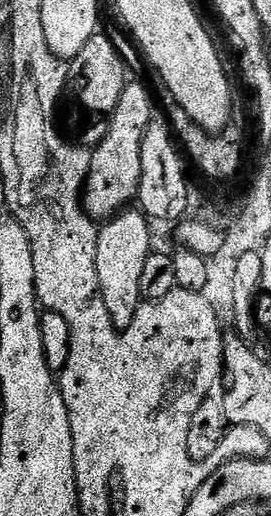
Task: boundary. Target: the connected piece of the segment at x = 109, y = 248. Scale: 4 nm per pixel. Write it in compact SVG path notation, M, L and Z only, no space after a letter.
M123 209L105 220L98 233L98 284L102 287L102 299L106 302L108 313L114 319L115 327L119 329L130 326L144 299L142 278L145 277L146 266L150 263L150 226L151 220L141 210Z

